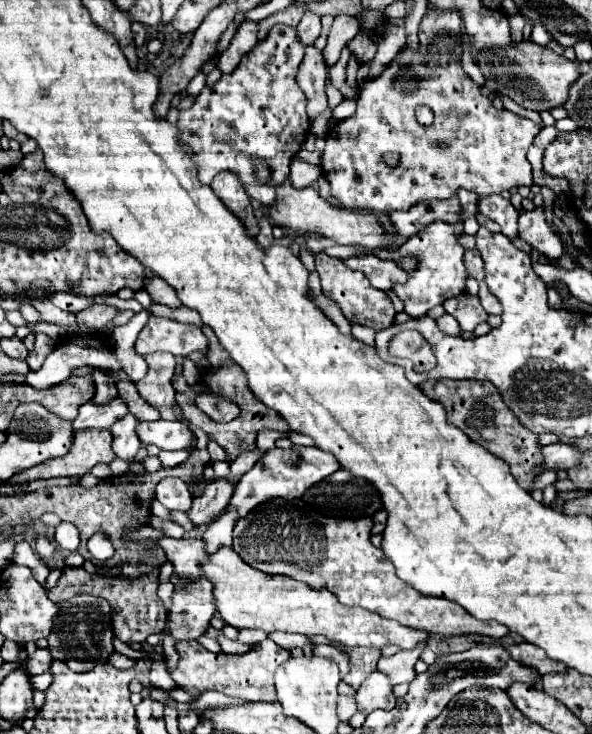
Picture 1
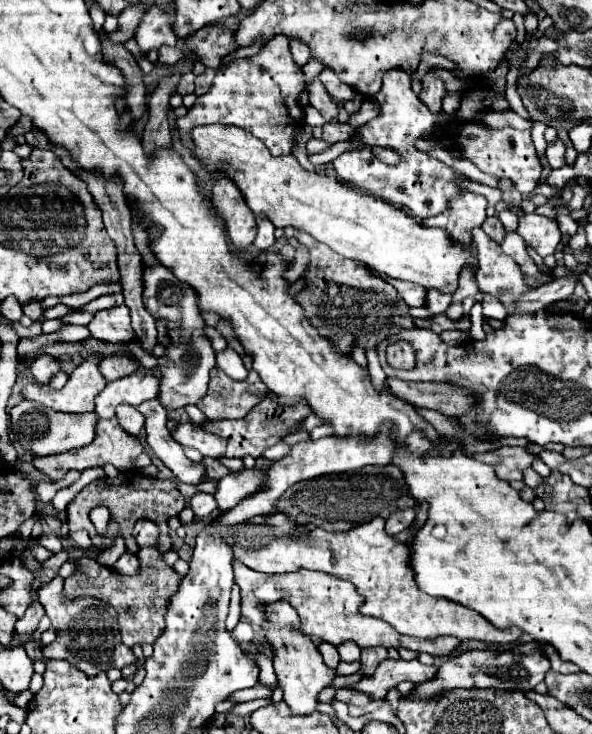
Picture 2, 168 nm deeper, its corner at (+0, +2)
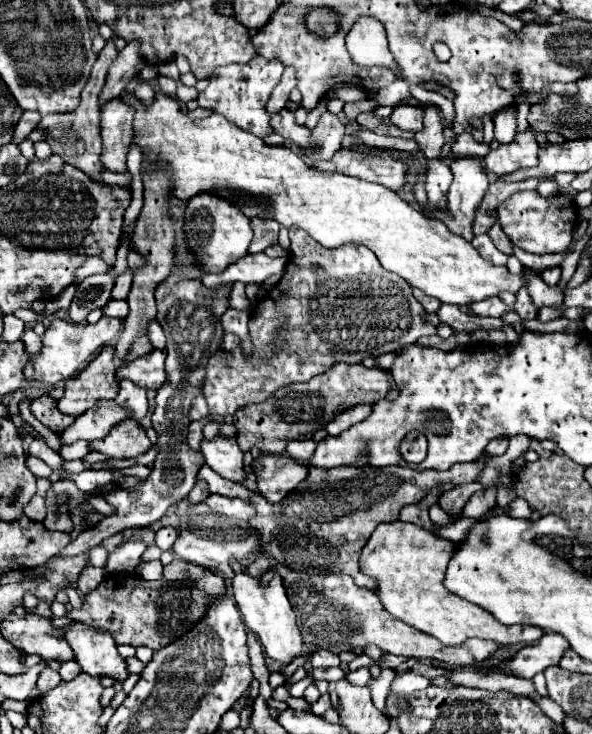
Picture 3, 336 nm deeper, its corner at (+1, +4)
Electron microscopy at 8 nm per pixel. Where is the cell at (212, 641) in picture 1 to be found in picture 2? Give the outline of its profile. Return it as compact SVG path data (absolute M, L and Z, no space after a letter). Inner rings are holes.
M244 650L244 654L248 658L252 658L259 668L259 679L264 685L277 684L277 677L274 672L273 660L270 656L264 653L253 653L249 650Z

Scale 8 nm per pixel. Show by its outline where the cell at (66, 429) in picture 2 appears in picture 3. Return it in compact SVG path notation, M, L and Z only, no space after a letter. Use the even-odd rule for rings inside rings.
M101 400L101 404L95 404L89 412L77 416L75 422L57 436L61 444L73 444L77 440L101 440L113 428L113 424L119 424L125 418L129 418L129 412L125 412L125 408L121 408L115 400Z

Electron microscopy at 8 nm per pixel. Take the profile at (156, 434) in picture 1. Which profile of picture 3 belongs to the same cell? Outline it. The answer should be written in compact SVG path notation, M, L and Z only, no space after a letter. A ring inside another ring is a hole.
M217 436L213 440L203 438L201 452L205 456L205 464L211 466L219 476L241 482L245 478L243 472L243 452L237 446L235 438Z

